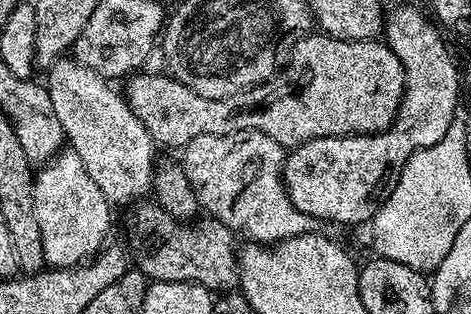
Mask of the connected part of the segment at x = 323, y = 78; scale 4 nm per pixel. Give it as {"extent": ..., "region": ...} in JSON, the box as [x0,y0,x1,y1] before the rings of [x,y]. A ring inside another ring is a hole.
{"extent":[124,33,406,149],"region":[[[308,33],[302,38],[297,47],[295,47],[294,54],[284,73],[279,73],[268,82],[260,83],[257,87],[250,87],[248,90],[236,93],[227,99],[210,99],[207,95],[201,95],[192,89],[188,89],[188,85],[184,85],[179,79],[175,79],[166,73],[161,73],[162,75],[142,74],[144,73],[134,73],[129,76],[128,82],[130,84],[127,85],[126,91],[124,90],[124,98],[129,103],[132,113],[136,113],[136,117],[140,117],[144,129],[148,129],[148,133],[154,138],[155,144],[162,146],[163,143],[166,147],[178,147],[177,149],[185,148],[186,144],[191,143],[196,137],[227,135],[237,131],[259,131],[275,139],[284,149],[296,148],[301,143],[307,143],[309,139],[331,139],[332,137],[342,137],[343,135],[374,135],[378,131],[386,131],[394,123],[394,118],[398,116],[398,106],[402,104],[402,94],[406,84],[404,65],[400,65],[400,57],[396,57],[396,53],[392,53],[392,49],[386,46],[385,42],[379,41],[377,38],[338,40],[336,37],[323,33]]]}

